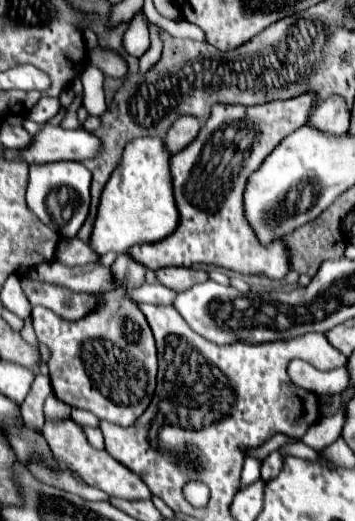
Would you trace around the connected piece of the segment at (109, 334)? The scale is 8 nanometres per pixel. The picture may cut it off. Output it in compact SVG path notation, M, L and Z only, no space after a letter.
M123 253L111 265L111 271L113 277L125 281L125 289L105 293L105 305L95 313L79 321L65 321L45 307L33 307L31 319L37 339L51 349L49 377L55 397L119 427L131 427L151 403L157 375L157 349L145 315L123 295L127 289L145 283L147 267Z

